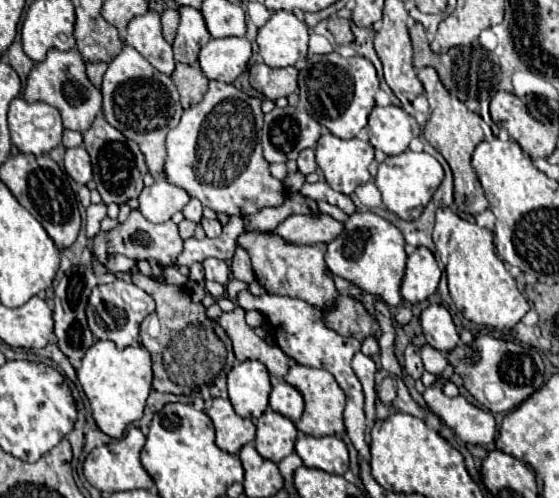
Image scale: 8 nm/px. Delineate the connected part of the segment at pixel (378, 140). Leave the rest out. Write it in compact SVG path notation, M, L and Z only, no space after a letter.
M374 106L368 116L370 144L388 156L402 154L420 130L418 122L398 106Z

